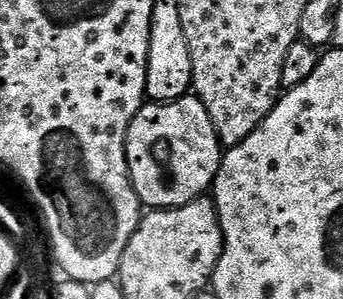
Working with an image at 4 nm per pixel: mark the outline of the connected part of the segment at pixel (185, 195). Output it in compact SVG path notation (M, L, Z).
M196 96L175 102L147 101L136 112L126 137L130 179L138 199L150 208L183 206L203 197L213 187L223 153L212 116Z

